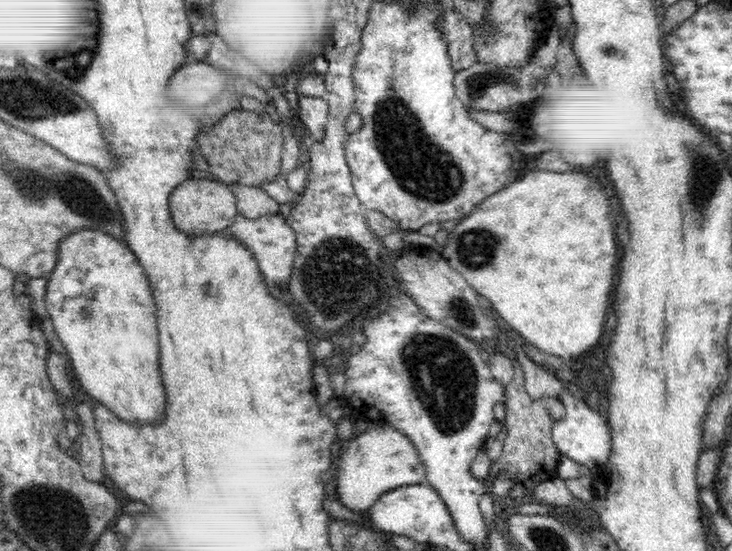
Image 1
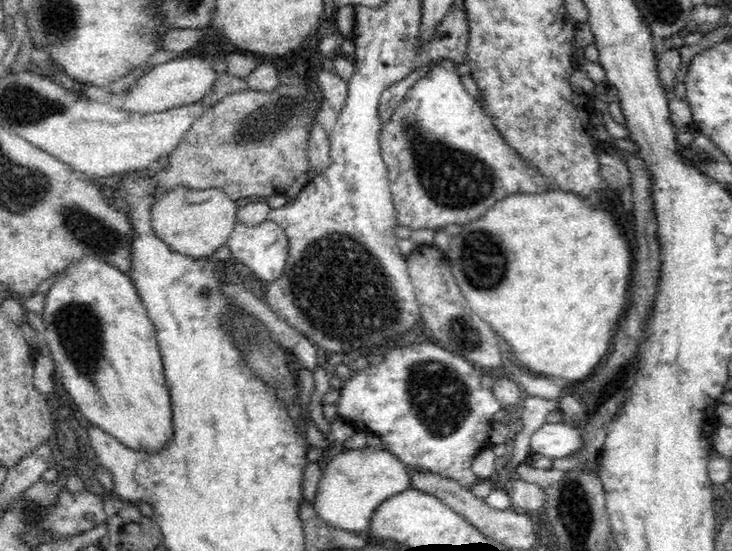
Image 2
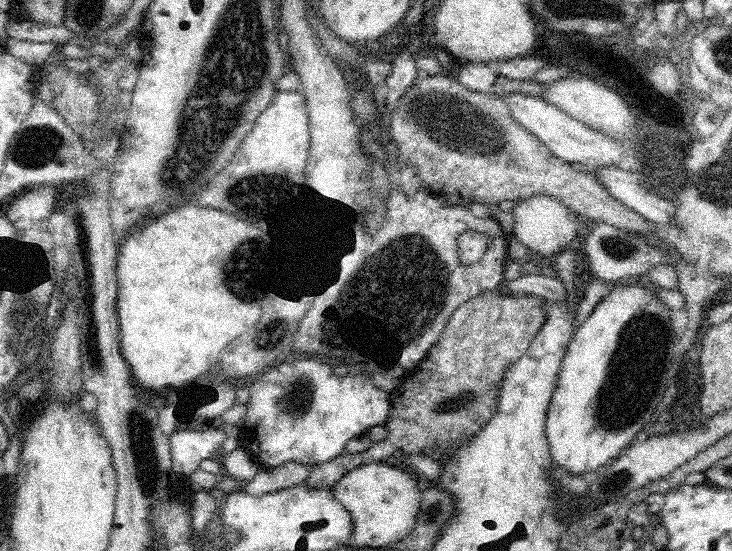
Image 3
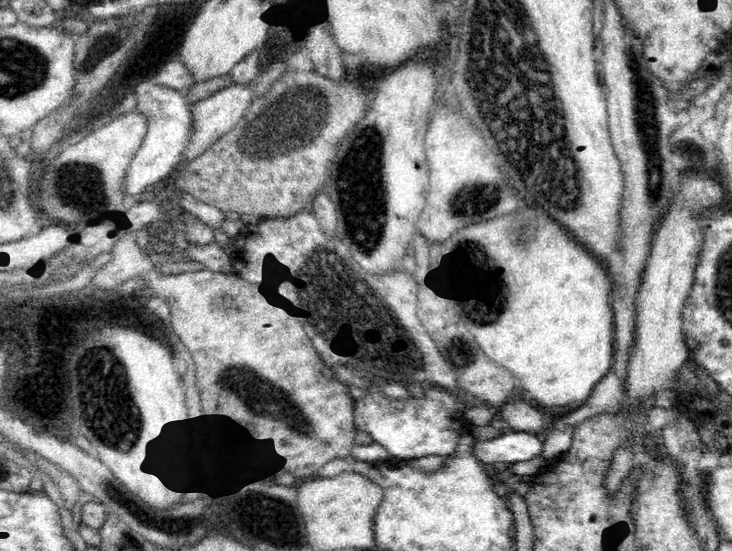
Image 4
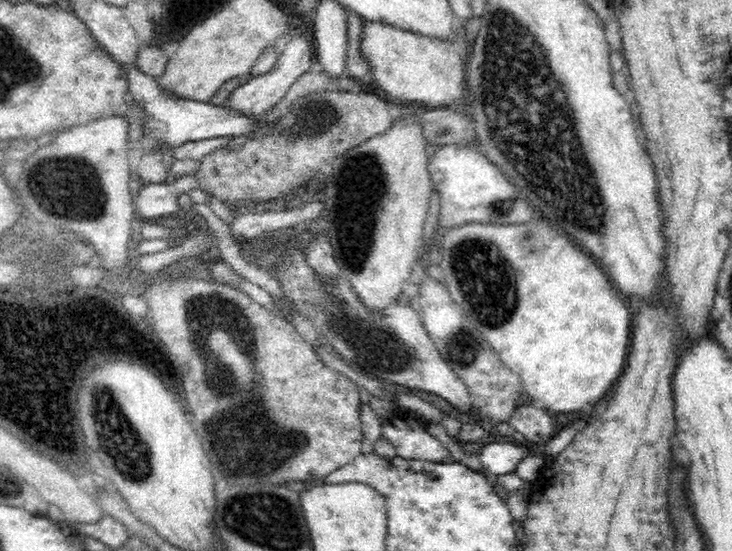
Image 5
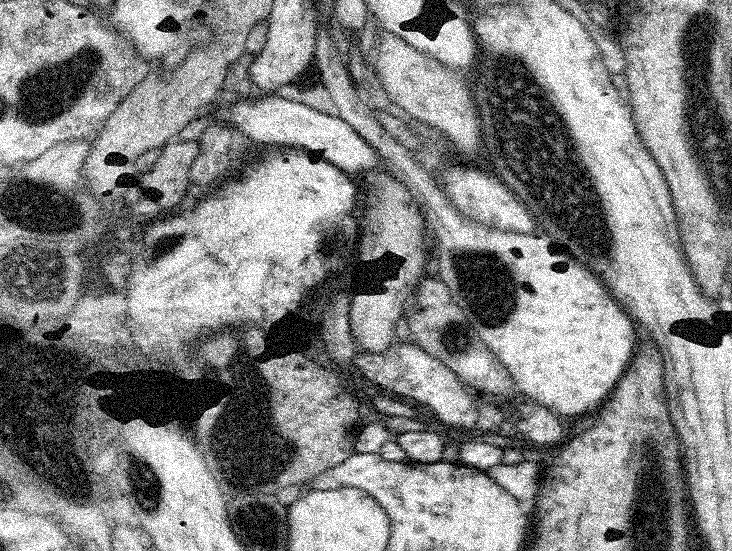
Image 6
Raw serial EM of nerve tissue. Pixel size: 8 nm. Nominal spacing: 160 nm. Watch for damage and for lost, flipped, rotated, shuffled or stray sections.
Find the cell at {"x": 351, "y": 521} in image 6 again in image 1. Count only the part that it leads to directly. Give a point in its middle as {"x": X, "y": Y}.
{"x": 383, "y": 460}

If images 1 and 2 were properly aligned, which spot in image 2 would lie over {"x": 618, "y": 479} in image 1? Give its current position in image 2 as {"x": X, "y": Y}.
{"x": 618, "y": 462}

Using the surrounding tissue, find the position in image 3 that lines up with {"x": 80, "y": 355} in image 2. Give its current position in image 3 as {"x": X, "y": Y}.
{"x": 646, "y": 358}

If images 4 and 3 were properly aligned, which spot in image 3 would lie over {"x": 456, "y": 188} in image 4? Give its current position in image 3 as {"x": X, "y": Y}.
{"x": 268, "y": 195}

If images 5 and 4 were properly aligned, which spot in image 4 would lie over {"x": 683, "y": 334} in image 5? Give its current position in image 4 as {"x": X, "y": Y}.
{"x": 670, "y": 338}

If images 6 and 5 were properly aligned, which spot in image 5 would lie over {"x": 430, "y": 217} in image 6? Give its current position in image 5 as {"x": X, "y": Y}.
{"x": 425, "y": 212}

